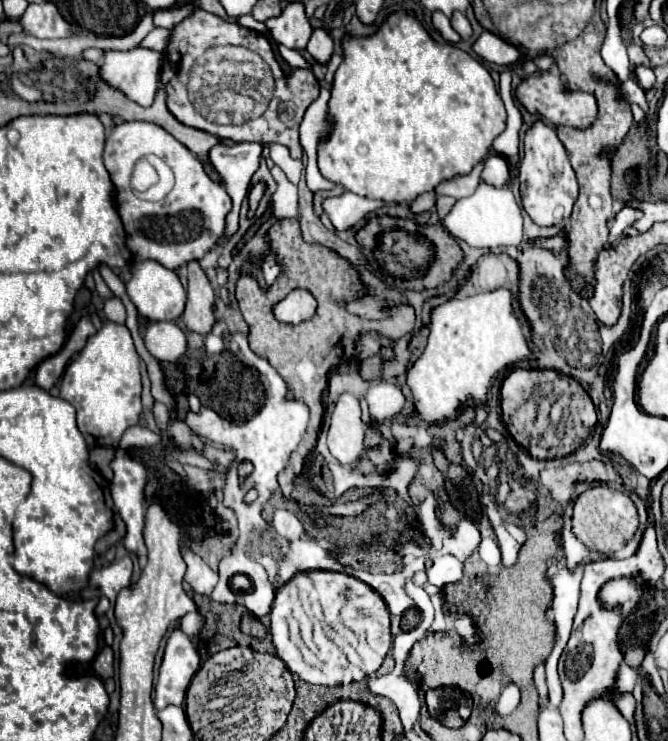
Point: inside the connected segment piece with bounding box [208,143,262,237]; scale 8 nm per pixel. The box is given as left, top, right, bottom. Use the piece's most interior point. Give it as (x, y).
(234, 163)

